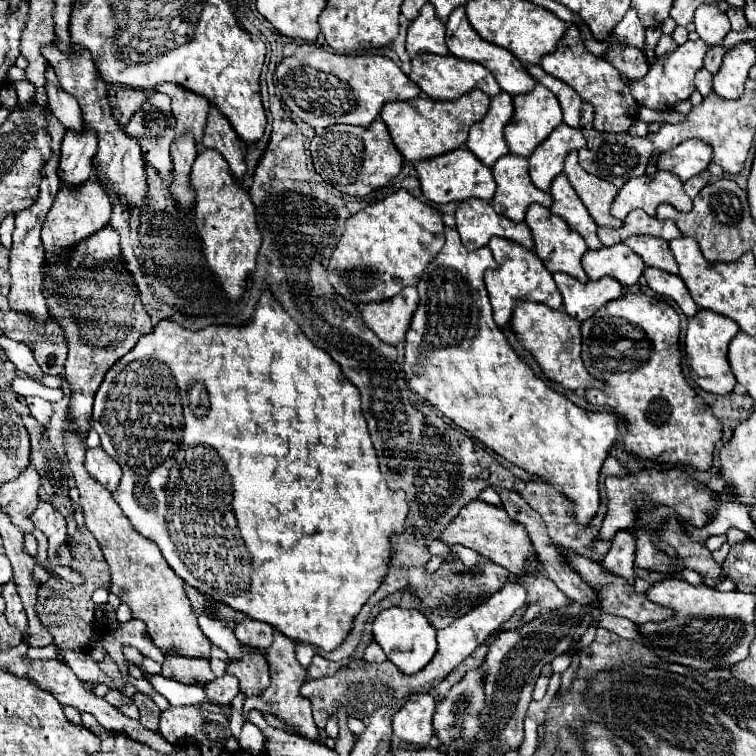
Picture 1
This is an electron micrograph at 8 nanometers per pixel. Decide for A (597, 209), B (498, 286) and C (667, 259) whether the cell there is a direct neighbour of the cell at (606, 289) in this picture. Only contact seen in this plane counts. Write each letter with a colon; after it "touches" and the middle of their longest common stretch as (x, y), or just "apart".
A: apart
B: touches (558, 290)
C: apart

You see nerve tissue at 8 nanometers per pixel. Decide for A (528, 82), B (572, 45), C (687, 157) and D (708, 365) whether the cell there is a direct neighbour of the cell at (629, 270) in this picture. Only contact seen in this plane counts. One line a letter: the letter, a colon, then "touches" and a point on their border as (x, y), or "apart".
A: apart
B: apart
C: apart
D: apart

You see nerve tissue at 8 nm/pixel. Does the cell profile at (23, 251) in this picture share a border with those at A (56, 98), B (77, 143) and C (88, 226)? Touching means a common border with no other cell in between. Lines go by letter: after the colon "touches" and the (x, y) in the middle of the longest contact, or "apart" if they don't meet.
A: touches (58, 120)
B: touches (59, 159)
C: touches (43, 222)

